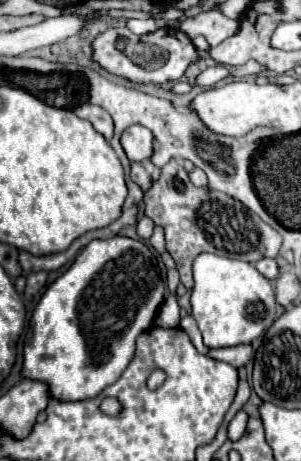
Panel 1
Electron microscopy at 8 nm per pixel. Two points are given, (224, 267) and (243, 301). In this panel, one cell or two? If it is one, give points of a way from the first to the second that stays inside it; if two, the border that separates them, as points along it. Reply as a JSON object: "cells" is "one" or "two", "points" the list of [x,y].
{"cells":"one","points":[[238,283]]}

